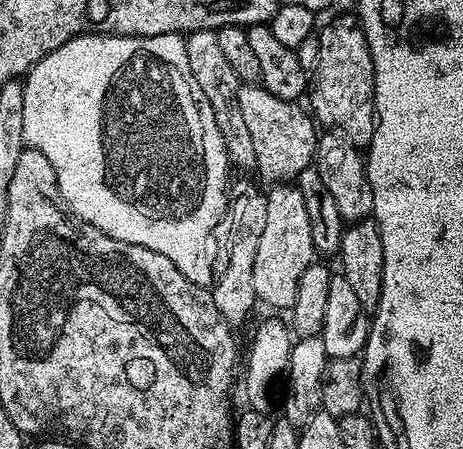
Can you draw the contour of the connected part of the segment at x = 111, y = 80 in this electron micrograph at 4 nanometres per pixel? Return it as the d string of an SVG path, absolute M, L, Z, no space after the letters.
M79 33L78 36L68 39L68 43L64 43L60 47L56 47L56 51L52 51L46 57L41 57L36 64L28 70L24 77L22 86L24 91L24 139L29 148L40 151L44 155L44 159L48 159L48 163L52 163L52 171L56 171L56 179L58 180L58 190L62 196L62 200L69 212L73 214L77 220L87 221L92 227L96 227L100 231L104 231L104 235L108 235L112 239L120 239L124 243L132 243L140 247L148 247L148 251L160 251L160 255L165 255L167 259L172 259L172 263L176 263L176 267L180 267L180 271L184 271L184 275L188 279L192 279L192 283L197 285L213 286L216 280L216 265L214 269L214 256L219 256L220 245L214 242L214 228L218 224L223 224L224 218L228 213L228 176L226 172L232 169L232 162L229 153L224 147L224 135L220 135L220 127L216 127L216 115L212 115L212 107L208 107L208 99L204 99L204 91L200 91L200 83L196 83L196 78L192 75L192 67L188 67L188 51L186 50L186 39L181 33L169 33L168 35L152 35L151 37L120 37L113 33Z

